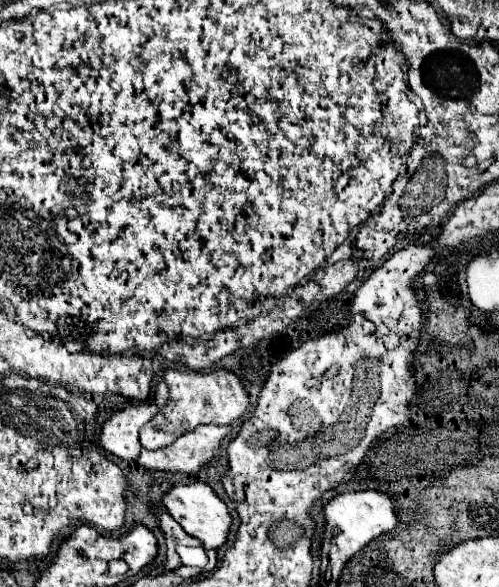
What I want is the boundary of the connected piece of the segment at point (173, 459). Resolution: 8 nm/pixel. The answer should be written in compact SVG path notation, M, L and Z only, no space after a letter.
M198 426L192 434L182 434L164 450L142 450L136 460L140 466L164 472L194 474L212 458L218 456L222 440L232 432L232 426Z

